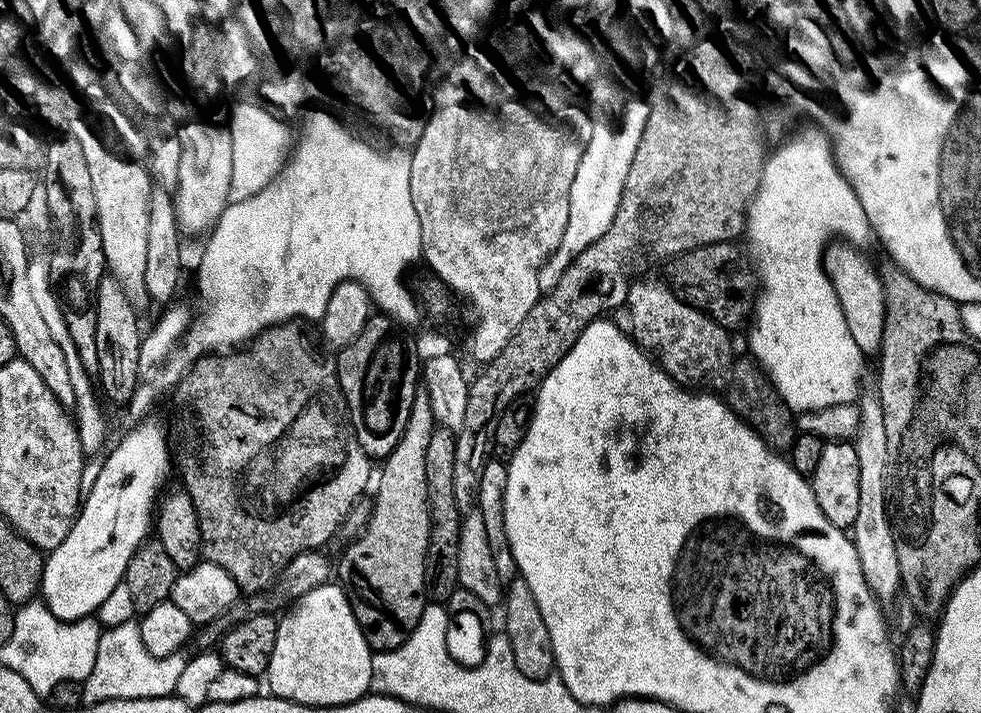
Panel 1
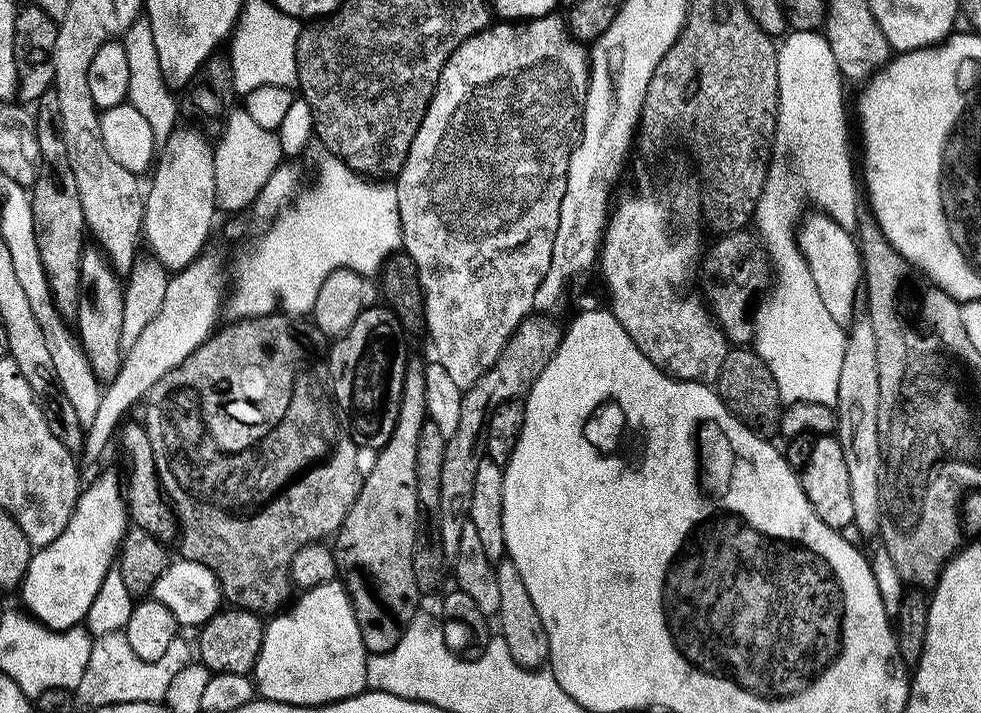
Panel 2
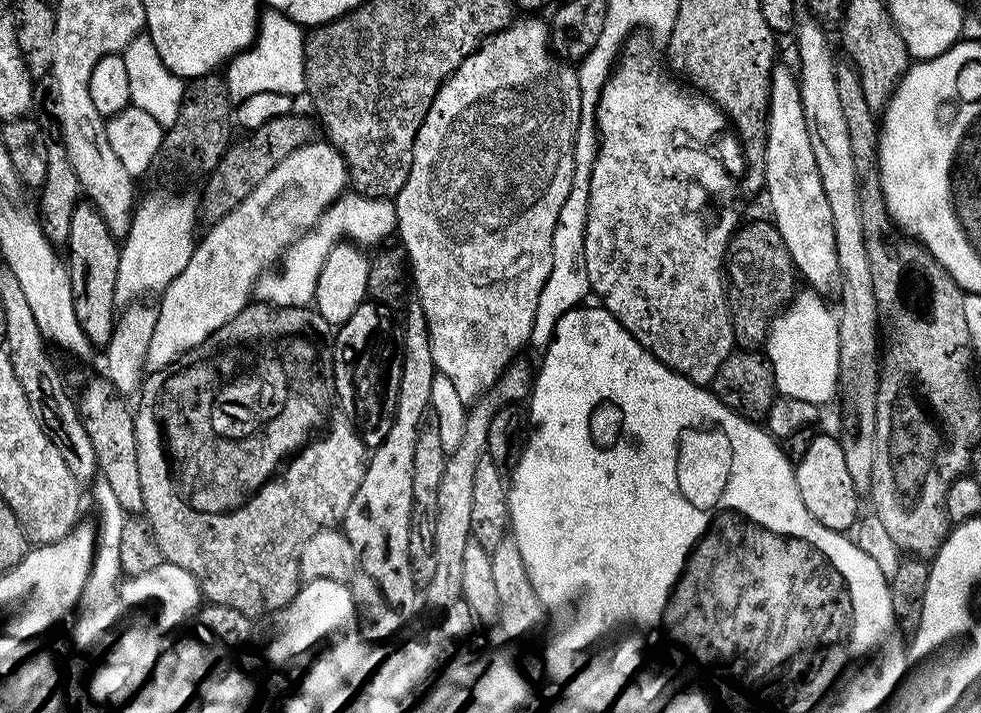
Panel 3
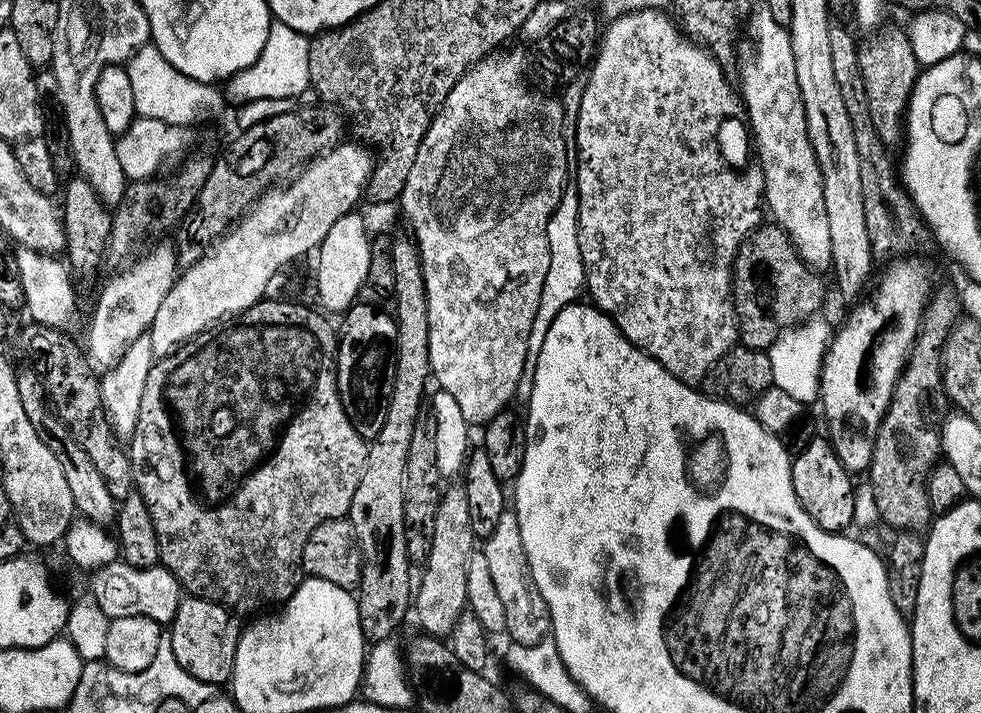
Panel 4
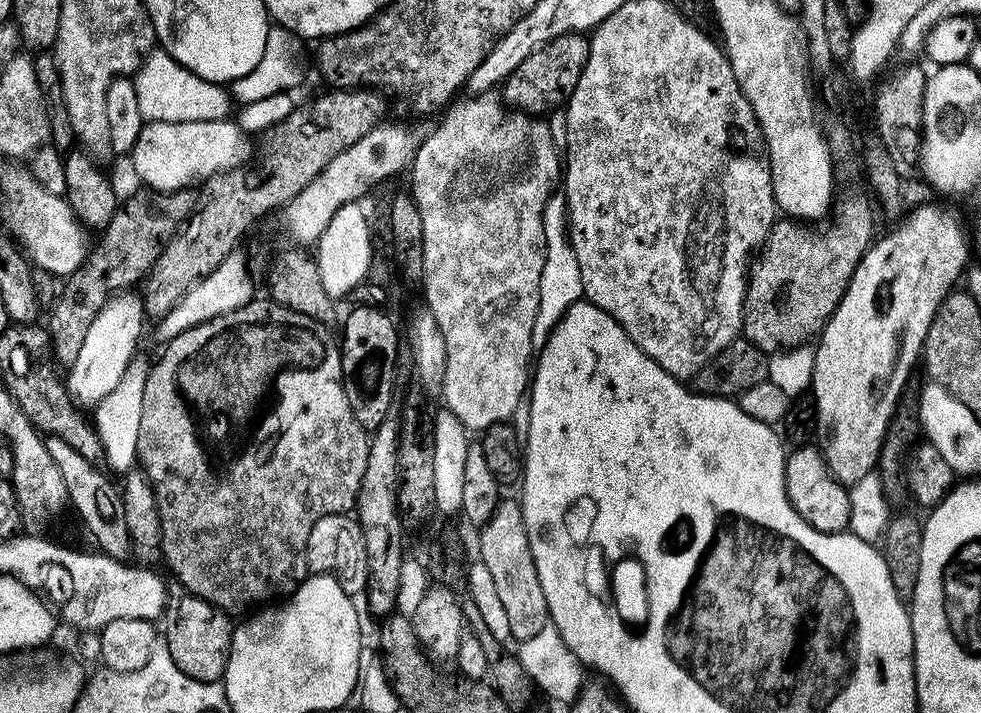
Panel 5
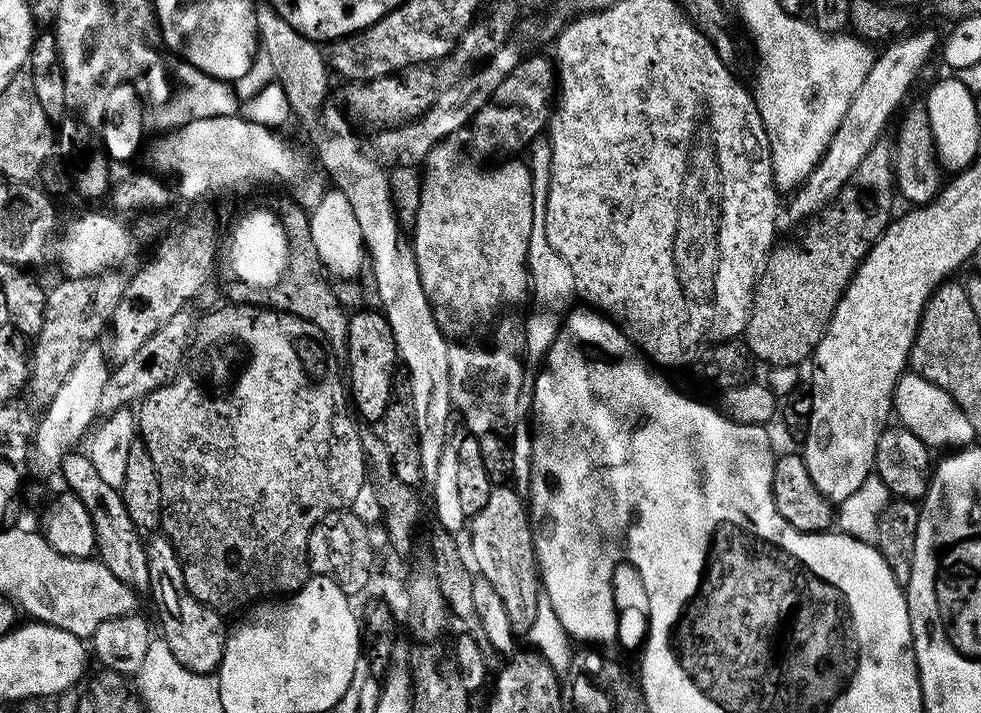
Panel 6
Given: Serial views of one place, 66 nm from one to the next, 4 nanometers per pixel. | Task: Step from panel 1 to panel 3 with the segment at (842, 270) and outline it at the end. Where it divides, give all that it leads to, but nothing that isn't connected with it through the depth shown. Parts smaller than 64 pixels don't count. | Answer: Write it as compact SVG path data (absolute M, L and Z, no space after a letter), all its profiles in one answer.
M777 66L772 69L772 85L770 86L770 98L768 99L768 111L766 113L766 127L768 137L766 138L766 158L764 159L764 186L766 189L766 197L768 196L768 204L772 207L770 213L771 219L774 221L778 234L782 234L782 242L786 242L786 250L790 254L792 264L796 267L797 273L802 277L809 289L813 292L819 292L821 296L828 298L830 294L839 293L841 289L840 267L838 266L838 250L836 249L836 239L834 238L834 214L830 214L830 202L826 198L826 190L822 190L822 182L818 174L818 162L814 162L814 150L810 146L810 134L802 127L802 113L800 110L800 98L798 95L798 80L788 68Z

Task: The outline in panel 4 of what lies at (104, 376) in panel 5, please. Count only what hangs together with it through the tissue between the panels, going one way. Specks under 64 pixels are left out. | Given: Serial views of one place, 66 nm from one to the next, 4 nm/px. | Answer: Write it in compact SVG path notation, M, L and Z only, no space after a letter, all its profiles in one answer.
M171 243L168 244L156 244L145 256L137 255L129 268L122 269L105 282L92 312L92 325L88 328L86 355L93 372L103 374L114 367L131 342L154 322L158 306L178 277L178 252Z

